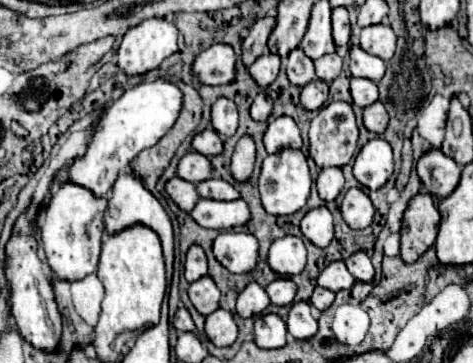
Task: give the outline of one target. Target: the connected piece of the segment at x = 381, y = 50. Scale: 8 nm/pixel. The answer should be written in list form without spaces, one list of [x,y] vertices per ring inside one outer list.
[[[371,25],[361,29],[359,45],[363,51],[377,55],[383,61],[389,61],[395,53],[395,33],[389,25]]]

